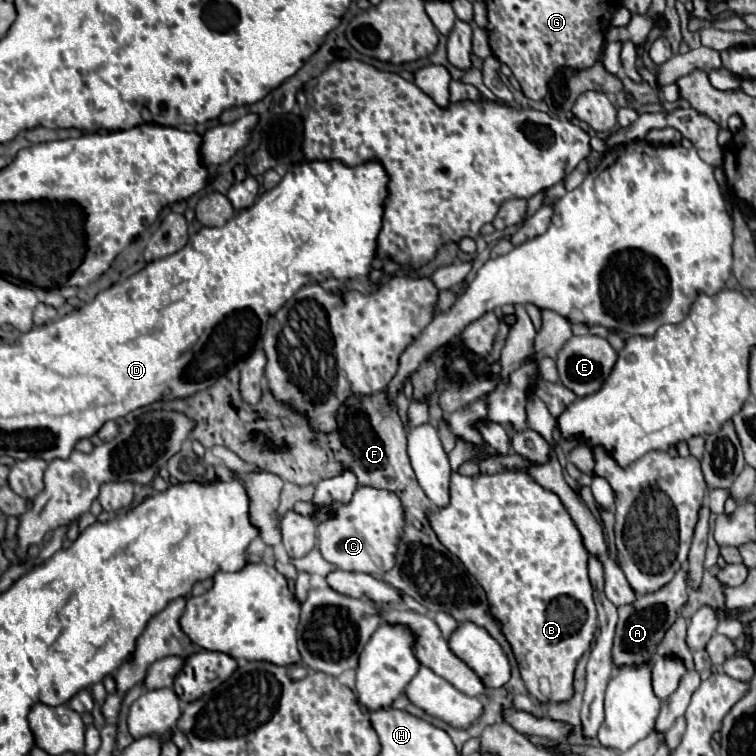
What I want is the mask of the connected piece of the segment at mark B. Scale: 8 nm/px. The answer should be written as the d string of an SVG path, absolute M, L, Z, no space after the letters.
M525 470L477 476L453 472L449 496L449 504L429 510L427 520L439 542L463 562L467 572L485 590L489 614L499 622L513 650L527 692L537 702L571 700L575 666L583 652L589 650L597 628L593 586L587 576L589 552L581 544L581 532L577 532L559 496L541 488Z

